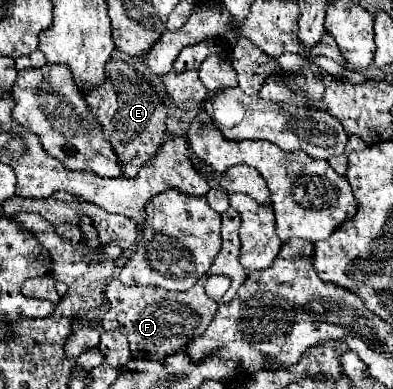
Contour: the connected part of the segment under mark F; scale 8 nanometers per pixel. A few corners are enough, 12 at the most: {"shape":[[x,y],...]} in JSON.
{"shape":[[205,278],[187,292],[105,290],[103,330],[133,358],[161,360],[199,338],[219,304]]}

